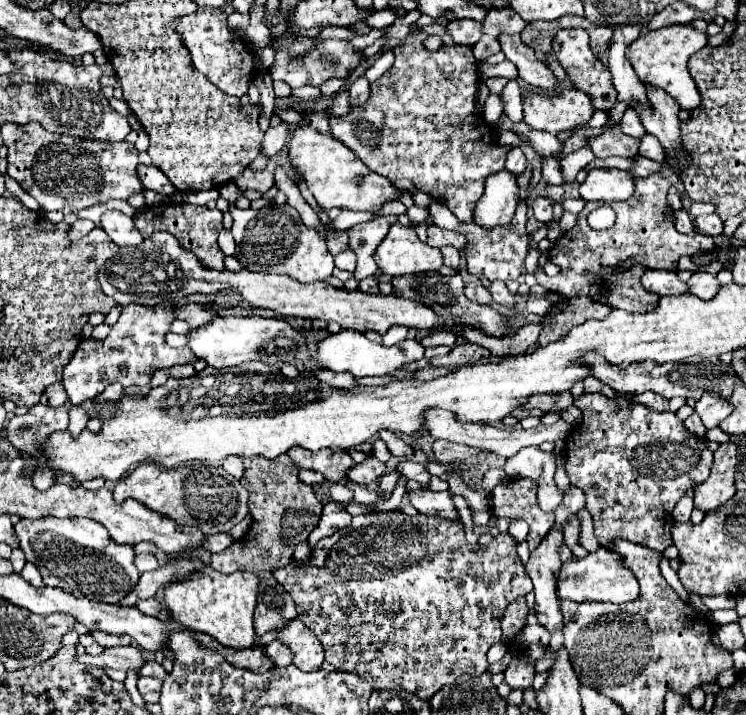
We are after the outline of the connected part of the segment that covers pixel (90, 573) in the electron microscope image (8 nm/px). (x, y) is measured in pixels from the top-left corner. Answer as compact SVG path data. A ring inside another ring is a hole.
M87 518L59 520L21 520L15 524L21 550L27 562L35 564L47 586L57 586L73 596L119 604L139 582L139 570L133 564L133 546L113 544L101 524Z

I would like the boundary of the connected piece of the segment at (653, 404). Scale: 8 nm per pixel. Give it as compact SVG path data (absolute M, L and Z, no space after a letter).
M641 392L641 394L635 394L631 396L629 402L637 402L637 404L643 404L651 410L657 410L657 412L677 412L685 400L683 398L671 398L671 400L663 400L659 398L655 392Z

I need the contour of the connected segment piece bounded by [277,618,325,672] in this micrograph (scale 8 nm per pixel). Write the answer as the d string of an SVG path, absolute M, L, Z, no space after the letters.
M291 620L285 628L281 628L279 632L279 640L283 640L291 652L295 654L295 666L305 670L305 672L313 672L319 670L323 664L323 646L321 642L315 638L315 634L299 620Z

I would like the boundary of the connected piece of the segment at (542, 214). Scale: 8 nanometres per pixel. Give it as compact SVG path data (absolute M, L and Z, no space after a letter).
M535 196L531 208L533 208L537 220L541 220L541 222L549 222L549 220L551 220L553 204L551 204L551 200L549 200L547 196Z

